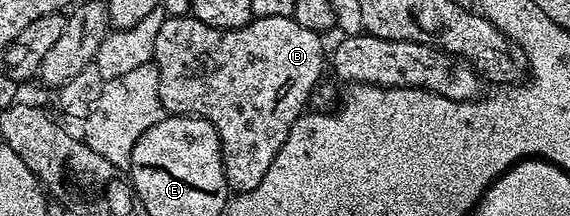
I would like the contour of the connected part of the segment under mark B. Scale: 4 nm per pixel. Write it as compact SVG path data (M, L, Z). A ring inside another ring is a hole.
M169 16L159 29L159 34L155 39L155 48L152 63L158 70L158 92L161 97L161 107L165 112L173 116L196 116L206 118L217 130L217 135L221 141L221 163L225 169L225 179L230 191L237 194L246 194L263 181L263 176L267 176L267 168L271 168L271 160L279 152L281 145L287 140L295 120L306 113L309 97L313 94L313 89L317 86L317 81L321 78L321 73L327 70L327 46L323 43L322 35L311 32L311 28L302 28L292 16L267 16L266 18L254 18L246 26L240 26L234 30L220 30L211 24L203 24L203 20L192 16Z

